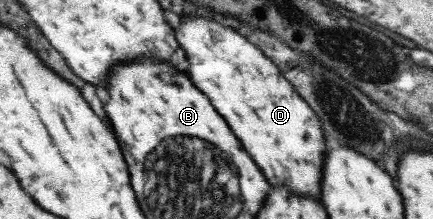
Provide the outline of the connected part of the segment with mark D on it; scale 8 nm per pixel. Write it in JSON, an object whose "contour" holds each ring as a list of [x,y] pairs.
{"contour":[[[184,16],[175,32],[180,46],[188,54],[191,79],[200,84],[200,90],[206,92],[212,104],[226,118],[236,136],[243,142],[244,148],[268,176],[272,186],[286,184],[291,190],[296,188],[296,192],[304,192],[304,195],[316,196],[314,199],[323,201],[321,184],[324,178],[324,157],[328,148],[322,132],[322,122],[318,114],[310,108],[310,103],[300,96],[295,85],[272,62],[272,57],[268,57],[248,38],[244,38],[238,30],[204,16]]]}

